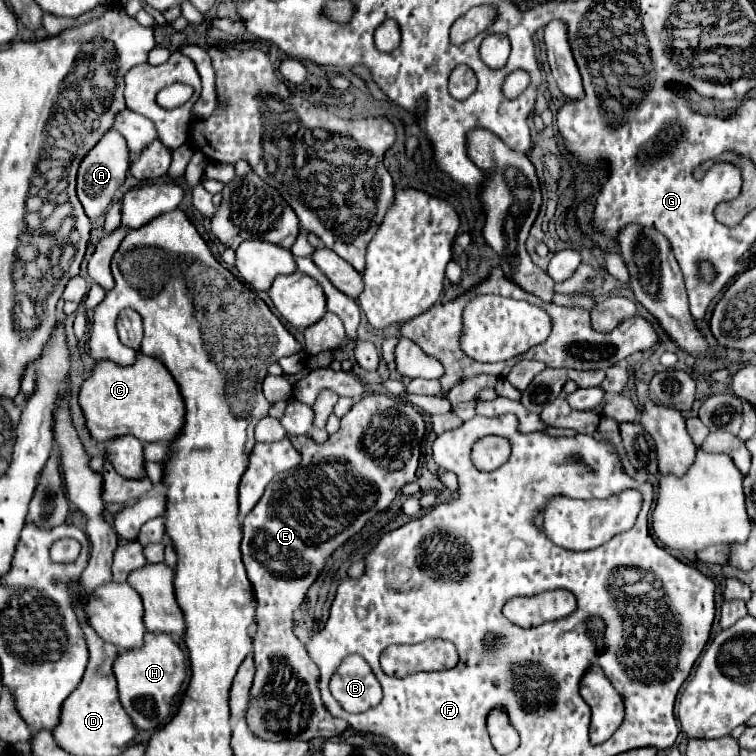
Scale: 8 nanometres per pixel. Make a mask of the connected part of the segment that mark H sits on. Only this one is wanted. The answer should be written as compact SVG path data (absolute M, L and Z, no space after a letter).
M147 632L141 648L121 650L113 662L113 674L117 678L119 700L125 712L131 716L135 728L155 730L165 726L171 718L173 702L185 680L185 656L169 634Z

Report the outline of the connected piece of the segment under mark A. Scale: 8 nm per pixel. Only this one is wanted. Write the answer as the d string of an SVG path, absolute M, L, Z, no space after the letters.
M109 130L107 136L103 136L101 142L83 158L77 174L77 196L85 208L85 214L91 220L99 218L109 208L115 192L123 186L129 168L131 168L131 158L129 158L127 142L123 142L123 136L117 130Z

